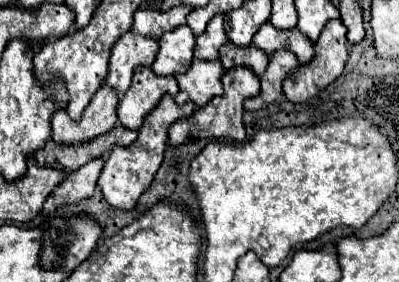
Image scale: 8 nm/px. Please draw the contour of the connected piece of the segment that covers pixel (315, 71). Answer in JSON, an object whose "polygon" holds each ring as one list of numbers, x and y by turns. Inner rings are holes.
{"polygon":[[329,21,329,25,325,25,325,29,321,31,321,37,315,43,315,57,313,61,305,67,297,67,297,71,291,73,291,77,283,83,283,93,285,97,299,105,299,103,307,103,309,99,315,99,329,83,333,83,341,73,343,67,347,63,347,39,345,39,345,25,341,21]]}

